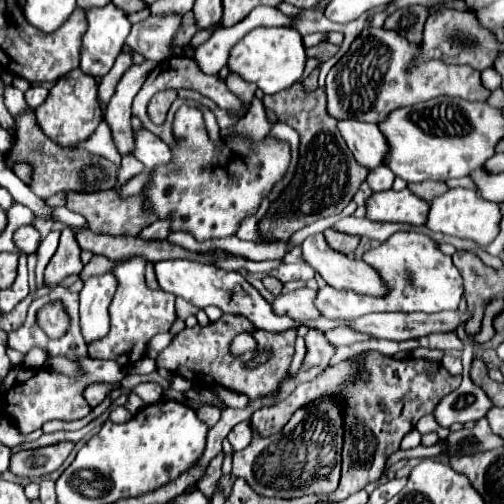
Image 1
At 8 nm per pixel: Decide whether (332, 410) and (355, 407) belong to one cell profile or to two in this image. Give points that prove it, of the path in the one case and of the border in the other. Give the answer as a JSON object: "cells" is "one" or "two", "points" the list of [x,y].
{"cells":"two","points":[[281,429],[299,408],[307,404],[313,404],[315,400],[324,399],[325,396],[339,396],[344,404],[343,428],[345,428],[341,464]]}

